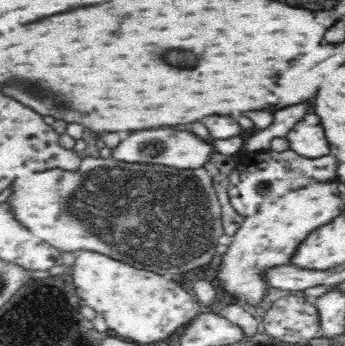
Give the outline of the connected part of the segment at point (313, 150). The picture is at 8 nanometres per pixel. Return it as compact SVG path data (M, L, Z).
M305 115L287 135L291 151L306 158L329 155L329 143L315 115Z

